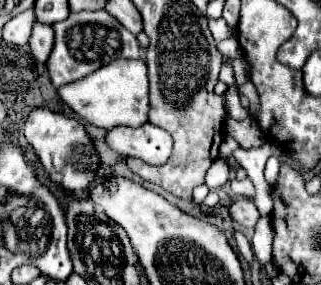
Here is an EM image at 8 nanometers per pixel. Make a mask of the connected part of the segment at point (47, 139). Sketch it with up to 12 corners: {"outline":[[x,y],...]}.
{"outline":[[33,108],[25,138],[53,184],[87,192],[101,164],[85,126]]}

